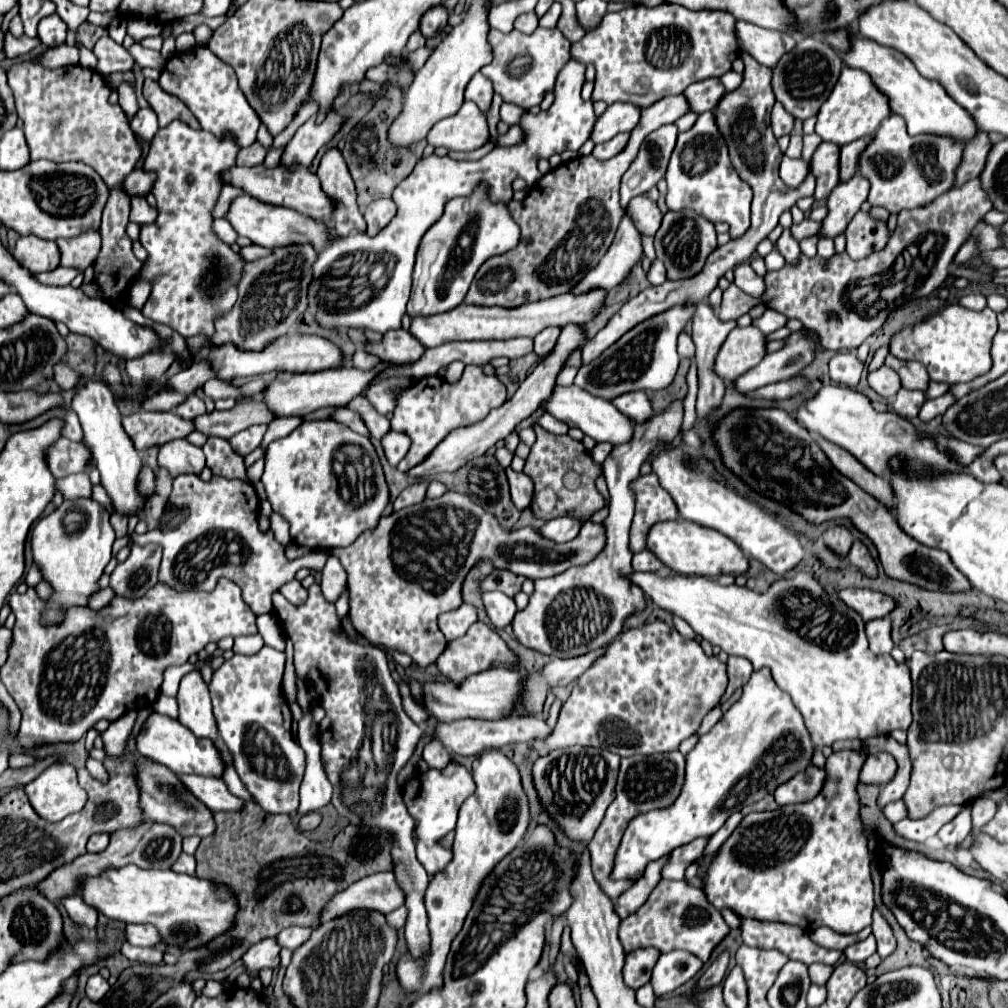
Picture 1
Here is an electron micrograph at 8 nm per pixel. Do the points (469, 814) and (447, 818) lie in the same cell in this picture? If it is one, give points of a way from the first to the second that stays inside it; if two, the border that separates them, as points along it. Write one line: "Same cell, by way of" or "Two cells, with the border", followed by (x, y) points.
Two cells, with the border (455, 830), (458, 822), (458, 813), (460, 807), (463, 805), (463, 802), (474, 792), (475, 785), (471, 771)

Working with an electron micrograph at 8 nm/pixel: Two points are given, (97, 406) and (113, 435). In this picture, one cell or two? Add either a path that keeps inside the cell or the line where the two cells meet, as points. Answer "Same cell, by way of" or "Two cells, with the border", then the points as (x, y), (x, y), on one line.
Same cell, by way of (108, 420)

